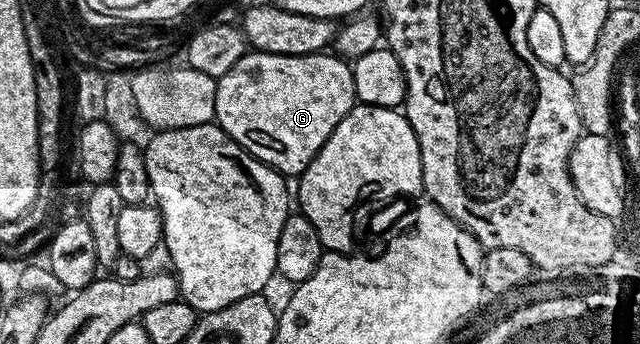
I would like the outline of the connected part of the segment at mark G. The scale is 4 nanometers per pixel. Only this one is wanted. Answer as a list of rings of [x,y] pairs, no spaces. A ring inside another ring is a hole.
[[[257,51],[246,52],[234,64],[232,71],[228,71],[223,77],[217,78],[214,86],[214,121],[235,143],[240,147],[244,147],[253,157],[260,159],[264,164],[273,165],[283,175],[291,175],[290,173],[301,175],[306,170],[306,164],[316,156],[320,151],[320,147],[324,147],[324,143],[328,139],[328,135],[332,135],[336,123],[340,123],[340,119],[344,119],[344,115],[348,115],[356,104],[353,68],[341,56],[333,55],[334,57],[329,57],[328,54],[329,52],[326,51],[305,53],[304,55],[276,55],[275,53],[260,53]]]

